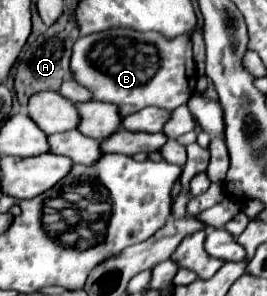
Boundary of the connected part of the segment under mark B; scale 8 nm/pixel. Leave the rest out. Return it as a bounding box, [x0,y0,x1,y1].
[70,28,198,116]

